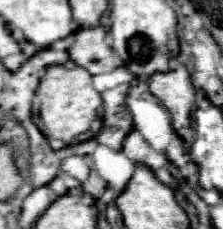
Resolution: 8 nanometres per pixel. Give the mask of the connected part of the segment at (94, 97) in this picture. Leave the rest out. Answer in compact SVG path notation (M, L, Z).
M62 65L48 67L36 93L40 99L44 135L62 139L64 143L70 143L74 137L86 133L92 121L98 117L98 111L102 105L100 93L92 87L92 75L82 67L74 67L74 69L64 69Z

